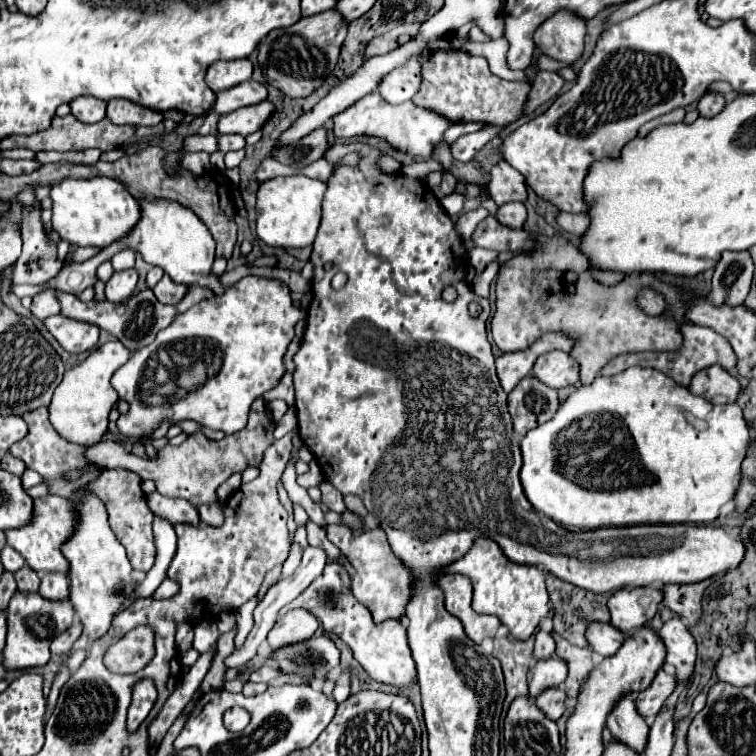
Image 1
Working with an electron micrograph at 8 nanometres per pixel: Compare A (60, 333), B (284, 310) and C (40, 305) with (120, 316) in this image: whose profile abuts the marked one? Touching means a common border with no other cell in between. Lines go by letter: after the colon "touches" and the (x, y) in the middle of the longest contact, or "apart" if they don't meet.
A: touches (80, 320)
B: touches (155, 336)
C: touches (57, 302)

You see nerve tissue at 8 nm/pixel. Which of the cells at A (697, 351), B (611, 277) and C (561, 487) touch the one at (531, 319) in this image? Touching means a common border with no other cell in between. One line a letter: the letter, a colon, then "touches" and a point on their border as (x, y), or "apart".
A: touches (654, 351)
B: touches (603, 285)
C: touches (589, 382)

